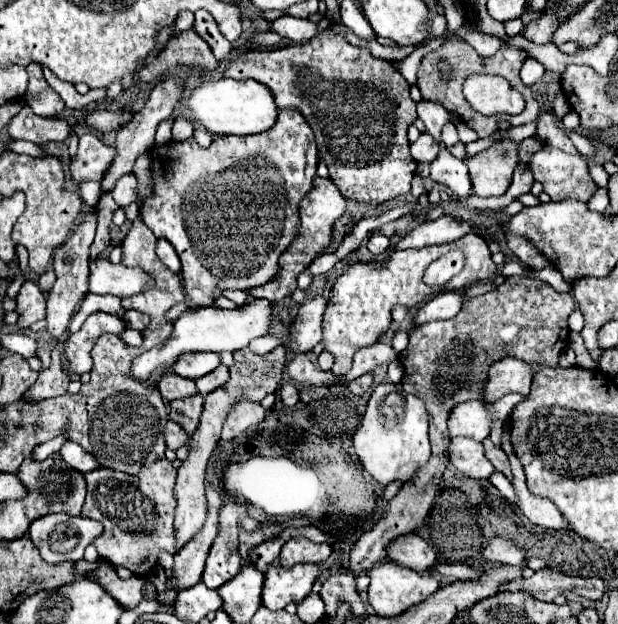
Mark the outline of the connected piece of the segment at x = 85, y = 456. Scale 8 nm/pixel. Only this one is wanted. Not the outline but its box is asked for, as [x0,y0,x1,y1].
[60,442,100,472]

